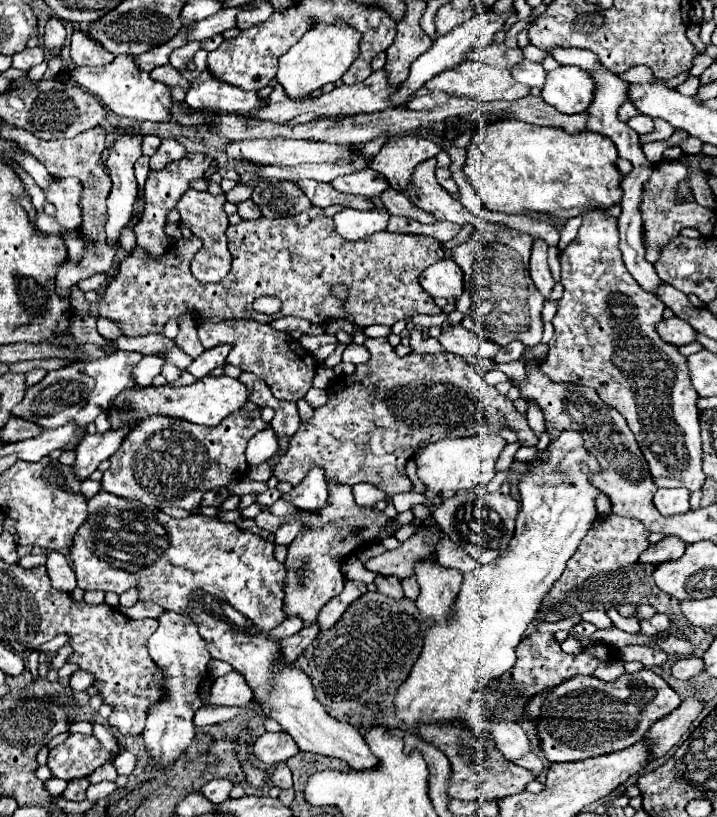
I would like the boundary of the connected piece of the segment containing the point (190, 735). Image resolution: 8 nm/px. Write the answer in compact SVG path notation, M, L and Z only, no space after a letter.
M176 612L160 614L158 628L148 640L148 652L162 672L164 696L160 698L160 702L152 704L152 708L148 710L142 736L144 736L146 748L150 750L154 766L166 768L174 764L174 760L178 760L178 756L194 740L196 726L192 722L192 716L202 706L200 686L208 674L208 662L212 656L206 650L204 638L198 634L196 624L188 616L176 614Z

